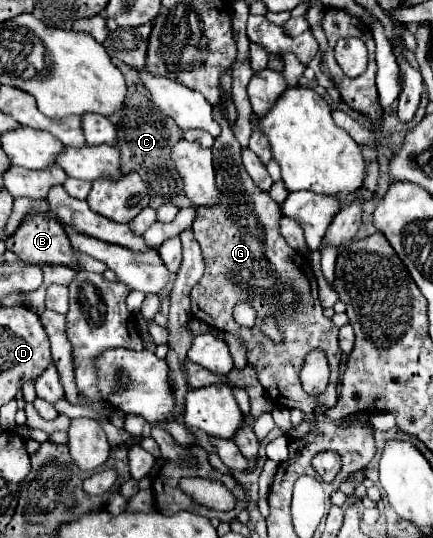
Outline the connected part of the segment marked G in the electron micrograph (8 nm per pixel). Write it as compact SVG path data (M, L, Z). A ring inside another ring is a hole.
M213 107L215 117L221 123L223 133L213 145L213 163L217 173L217 185L221 189L221 203L215 207L199 207L193 223L193 235L203 251L205 275L191 291L191 317L219 329L229 331L245 339L247 361L255 365L257 377L265 387L269 399L277 407L301 409L311 415L321 405L321 395L309 395L299 381L299 369L305 355L311 349L323 349L329 357L333 389L339 381L339 327L323 315L323 307L317 295L317 279L313 269L301 253L291 249L279 235L281 207L247 175L241 163L241 147L235 139L223 111ZM241 301L249 301L257 311L255 327L239 327L233 321L233 307ZM275 315L279 327L285 331L283 343L273 343L261 333L265 317Z

